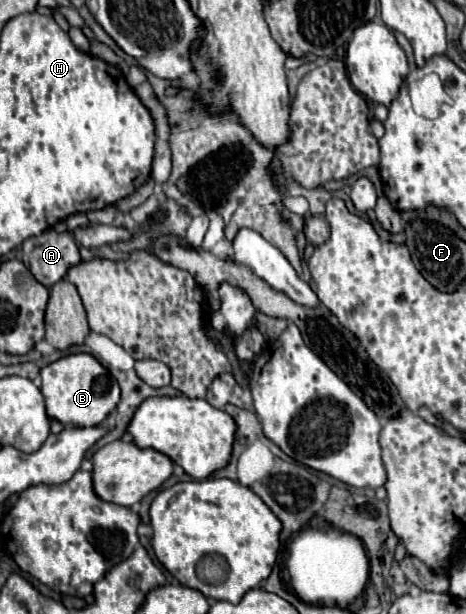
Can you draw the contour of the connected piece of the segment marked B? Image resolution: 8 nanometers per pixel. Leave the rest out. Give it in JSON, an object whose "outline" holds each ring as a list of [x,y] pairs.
{"outline":[[[71,354],[41,368],[41,380],[47,416],[59,420],[63,426],[99,426],[119,402],[117,380],[91,354]]]}

